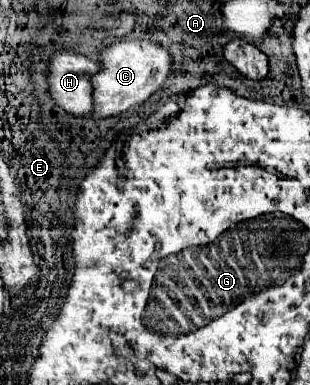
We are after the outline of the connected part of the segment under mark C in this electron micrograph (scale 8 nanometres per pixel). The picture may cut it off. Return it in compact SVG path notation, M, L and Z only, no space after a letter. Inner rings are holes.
M113 40L99 52L99 72L91 78L93 112L91 118L109 118L135 104L149 100L149 96L167 80L171 72L171 56L167 48L149 40Z

